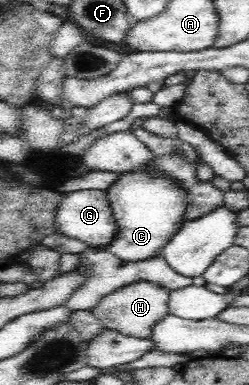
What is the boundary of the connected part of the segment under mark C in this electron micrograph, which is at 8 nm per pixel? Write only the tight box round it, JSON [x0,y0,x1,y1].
[106,155,188,262]

